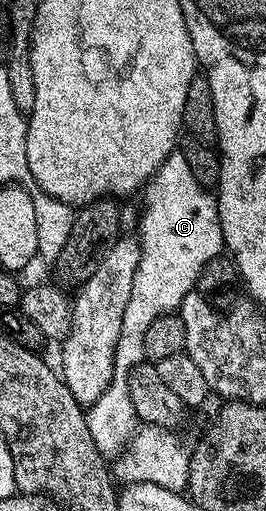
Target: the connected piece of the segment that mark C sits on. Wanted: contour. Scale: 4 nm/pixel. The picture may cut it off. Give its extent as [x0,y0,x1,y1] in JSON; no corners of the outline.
[115,152,225,376]

